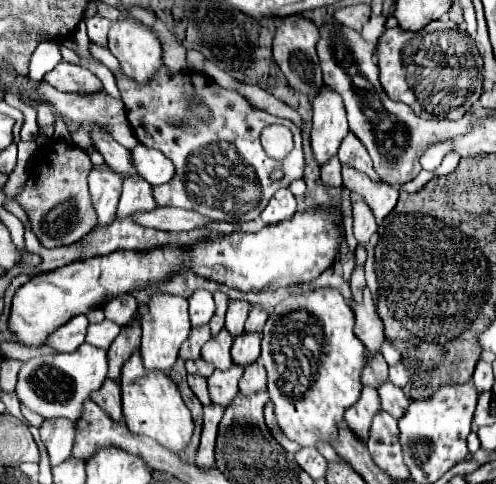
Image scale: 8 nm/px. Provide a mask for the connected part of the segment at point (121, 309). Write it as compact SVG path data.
M118 296L104 304L104 314L108 320L116 322L120 328L126 328L138 318L138 300L134 296Z

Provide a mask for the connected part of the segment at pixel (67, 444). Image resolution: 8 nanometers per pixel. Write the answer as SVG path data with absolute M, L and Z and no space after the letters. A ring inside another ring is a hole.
M44 420L40 426L40 438L48 450L50 466L58 466L70 458L76 424L70 420Z

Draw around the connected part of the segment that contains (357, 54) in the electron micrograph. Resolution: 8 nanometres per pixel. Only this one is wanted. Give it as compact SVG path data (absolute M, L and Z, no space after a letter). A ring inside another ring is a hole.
M338 22L320 28L318 56L324 72L324 84L342 96L348 112L350 130L366 146L380 180L388 182L394 188L400 188L402 184L414 178L412 168L414 162L418 160L416 152L420 152L420 148L427 144L426 140L430 143L439 142L450 136L466 134L470 131L470 120L468 118L460 118L458 122L446 118L422 120L414 116L412 108L408 108L406 104L390 100L384 88L380 86L378 66L372 62L372 54L374 54L374 46L366 44L358 32Z

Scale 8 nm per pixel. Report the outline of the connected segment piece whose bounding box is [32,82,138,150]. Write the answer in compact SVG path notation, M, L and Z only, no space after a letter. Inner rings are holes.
M40 82L36 86L36 92L34 92L32 98L34 100L44 100L44 104L52 104L52 110L58 116L62 116L62 118L66 118L66 120L70 120L74 124L80 124L80 126L100 124L100 126L104 126L112 137L128 150L132 150L138 143L134 130L132 130L128 122L124 103L121 100L112 98L112 96L108 96L106 92L100 92L100 94L64 94L64 92L54 90L46 82Z

